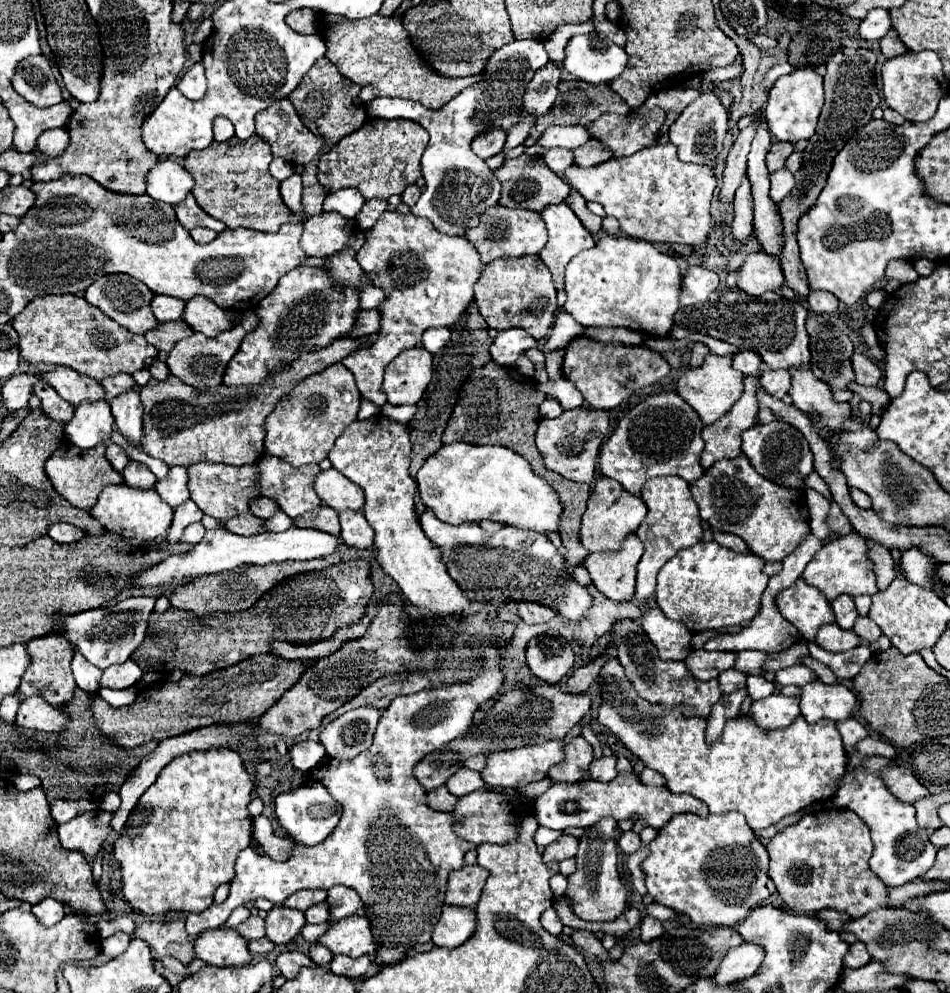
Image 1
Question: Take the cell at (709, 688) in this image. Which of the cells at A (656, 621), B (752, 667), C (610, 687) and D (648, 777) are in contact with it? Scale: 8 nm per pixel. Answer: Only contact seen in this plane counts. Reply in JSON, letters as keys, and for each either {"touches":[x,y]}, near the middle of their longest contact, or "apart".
{"A":{"touches":[655,646]},"B":"apart","C":{"touches":[650,701]},"D":"apart"}

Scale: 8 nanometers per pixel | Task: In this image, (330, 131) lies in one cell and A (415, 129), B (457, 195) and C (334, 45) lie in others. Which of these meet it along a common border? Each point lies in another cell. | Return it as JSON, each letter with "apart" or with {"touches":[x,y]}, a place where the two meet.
{"A":{"touches":[345,136]},"B":{"touches":[365,110]},"C":{"touches":[341,73]}}

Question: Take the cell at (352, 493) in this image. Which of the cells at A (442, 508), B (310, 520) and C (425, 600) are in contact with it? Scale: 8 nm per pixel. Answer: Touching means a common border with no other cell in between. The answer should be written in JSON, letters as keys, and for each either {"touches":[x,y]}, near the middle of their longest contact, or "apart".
{"A":"apart","B":{"touches":[331,507]},"C":{"touches":[354,482]}}

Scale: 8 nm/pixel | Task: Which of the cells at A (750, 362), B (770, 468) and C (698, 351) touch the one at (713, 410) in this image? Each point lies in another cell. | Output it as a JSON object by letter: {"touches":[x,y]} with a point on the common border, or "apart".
{"A":{"touches":[735,368]},"B":"apart","C":{"touches":[701,364]}}

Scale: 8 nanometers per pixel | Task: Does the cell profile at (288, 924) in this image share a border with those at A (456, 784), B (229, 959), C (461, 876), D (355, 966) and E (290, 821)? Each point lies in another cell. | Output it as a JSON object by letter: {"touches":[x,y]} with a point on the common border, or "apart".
{"A":"apart","B":"apart","C":"apart","D":"apart","E":"apart"}

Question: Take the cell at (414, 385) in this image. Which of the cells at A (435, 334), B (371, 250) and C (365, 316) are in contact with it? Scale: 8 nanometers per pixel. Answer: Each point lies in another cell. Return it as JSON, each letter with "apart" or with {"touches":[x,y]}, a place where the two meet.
{"A":{"touches":[427,350]},"B":{"touches":[385,371]},"C":"apart"}

